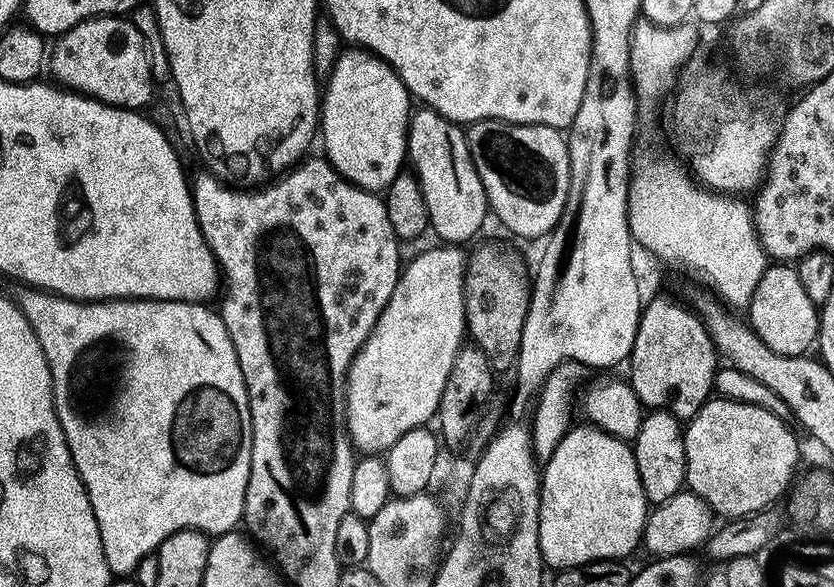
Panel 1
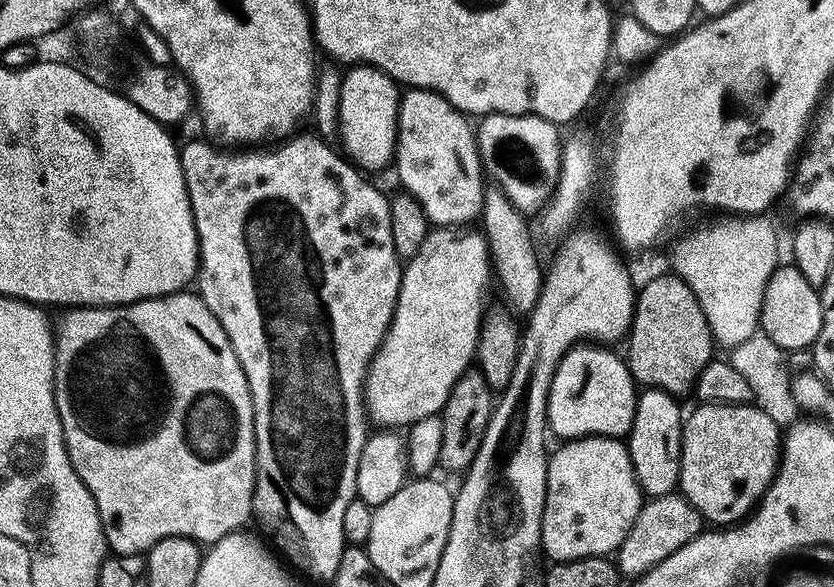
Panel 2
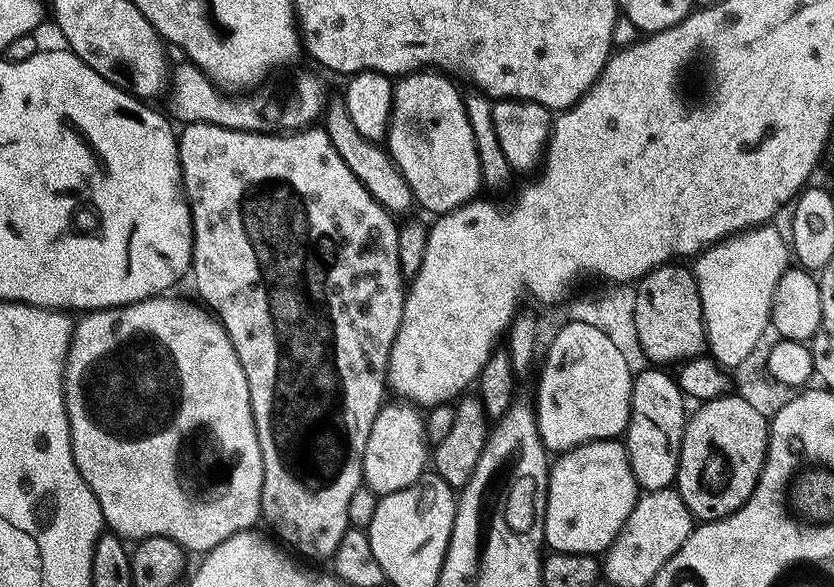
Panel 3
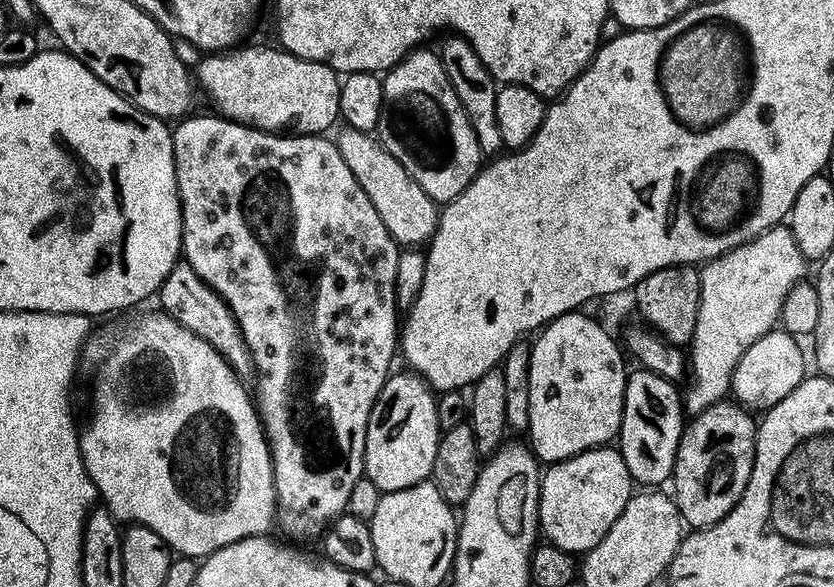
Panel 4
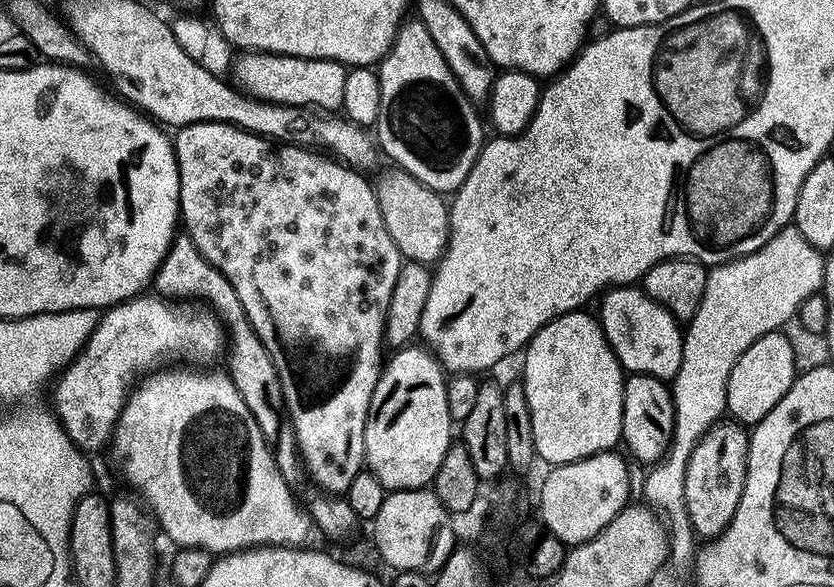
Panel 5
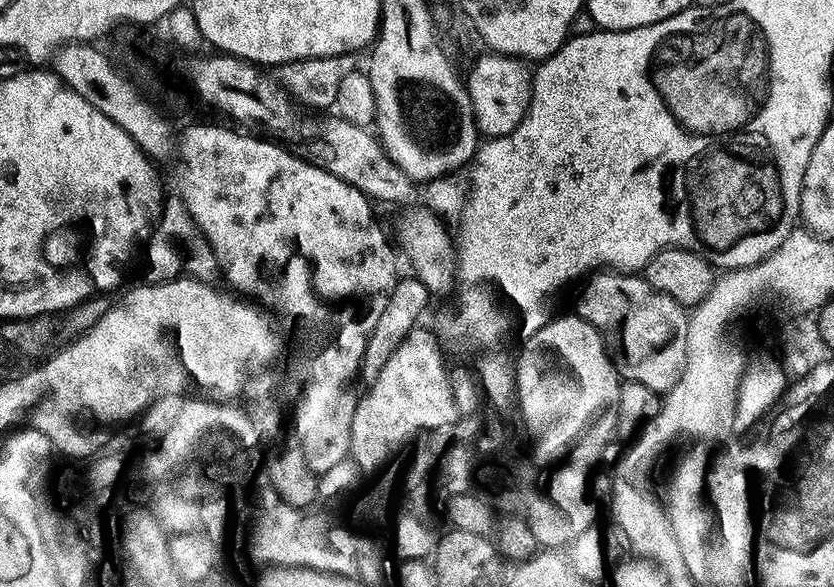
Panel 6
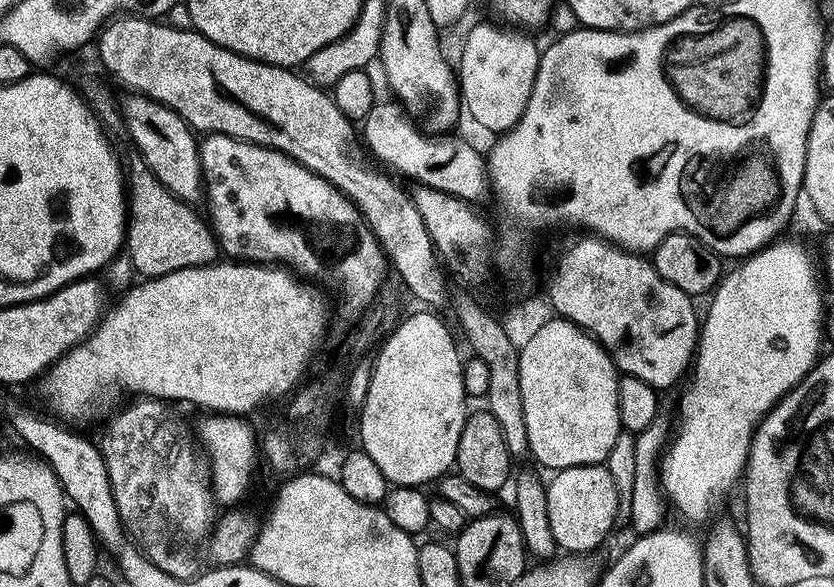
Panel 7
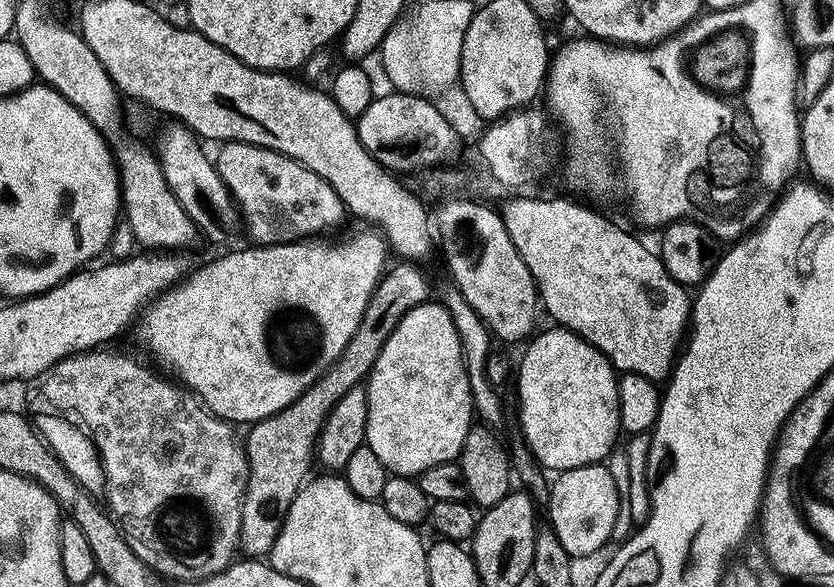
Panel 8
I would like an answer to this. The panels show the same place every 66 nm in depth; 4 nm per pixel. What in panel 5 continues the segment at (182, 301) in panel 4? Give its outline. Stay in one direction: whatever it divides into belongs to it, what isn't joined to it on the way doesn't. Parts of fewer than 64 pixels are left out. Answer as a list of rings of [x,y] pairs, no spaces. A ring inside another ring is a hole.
[[[186,234],[173,237],[170,251],[160,264],[153,277],[152,283],[155,293],[165,299],[179,300],[178,298],[202,298],[211,305],[213,313],[224,323],[228,335],[226,344],[226,357],[228,365],[226,371],[235,384],[235,388],[246,402],[247,409],[254,414],[259,430],[264,439],[274,442],[280,432],[280,416],[274,408],[270,392],[277,391],[280,386],[280,376],[271,356],[265,350],[264,344],[254,334],[249,319],[246,318],[244,307],[238,301],[234,288],[230,286],[224,275],[214,266],[210,265],[201,256],[201,252],[193,244],[193,240]]]

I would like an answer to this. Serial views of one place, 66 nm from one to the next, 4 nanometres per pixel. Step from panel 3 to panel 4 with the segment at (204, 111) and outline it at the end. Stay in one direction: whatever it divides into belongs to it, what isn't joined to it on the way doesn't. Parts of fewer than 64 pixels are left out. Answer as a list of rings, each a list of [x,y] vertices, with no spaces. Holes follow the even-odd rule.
[[[279,46],[243,48],[221,54],[205,55],[208,57],[194,68],[194,76],[199,87],[201,84],[212,95],[212,104],[216,107],[213,109],[225,120],[236,120],[250,128],[259,128],[261,132],[280,134],[285,130],[291,130],[296,134],[314,136],[327,133],[329,131],[327,128],[335,120],[341,119],[340,85],[342,80],[330,66],[322,62],[298,58]]]

